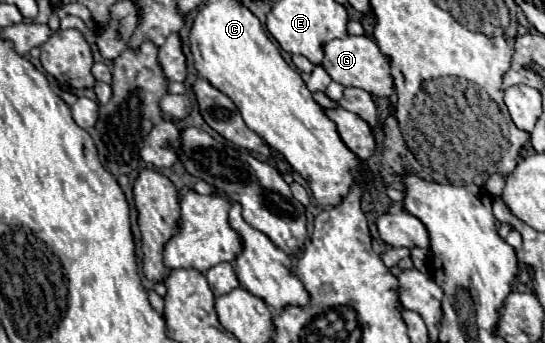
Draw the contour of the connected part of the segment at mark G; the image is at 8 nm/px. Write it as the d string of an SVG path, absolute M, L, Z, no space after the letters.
M345 36L339 40L331 40L323 48L325 58L321 66L325 72L343 86L357 86L367 90L371 96L389 96L393 92L393 78L389 72L389 62L381 54L379 46L367 36Z

